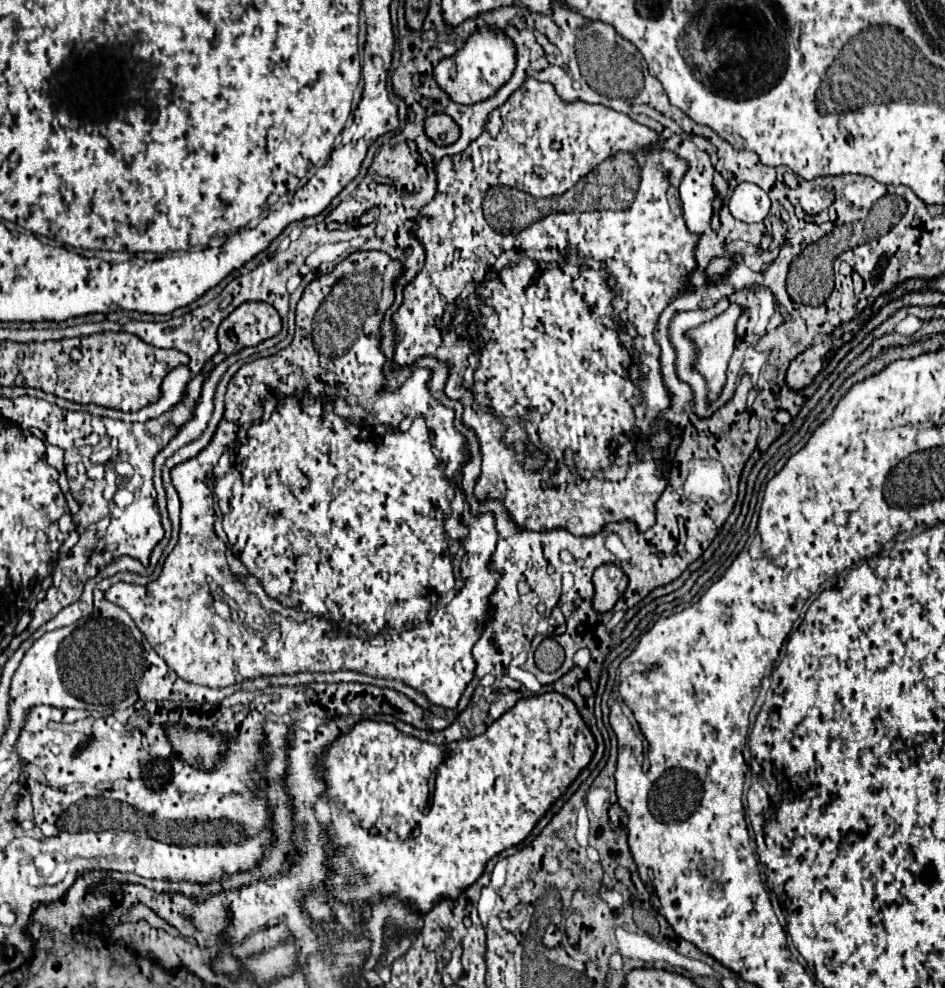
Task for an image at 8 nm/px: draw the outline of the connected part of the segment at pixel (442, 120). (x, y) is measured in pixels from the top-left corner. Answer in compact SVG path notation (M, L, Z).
M434 114L426 120L424 124L426 136L436 144L436 146L450 146L458 140L460 132L458 126L454 124L454 120L450 120L450 116L446 114Z

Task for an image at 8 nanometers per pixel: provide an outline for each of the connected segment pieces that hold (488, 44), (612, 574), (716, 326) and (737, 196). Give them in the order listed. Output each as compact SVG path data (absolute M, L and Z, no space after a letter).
M486 26L480 32L472 34L466 46L454 58L442 60L438 64L438 66L455 66L455 68L434 68L434 80L450 96L452 102L470 106L490 98L496 92L496 88L512 76L515 62L514 44L502 32Z
M606 564L594 572L592 582L594 582L594 590L596 590L594 592L594 610L610 612L614 608L614 604L620 600L620 596L624 594L628 578L620 566Z
M730 304L730 308L724 314L688 332L688 336L698 346L696 370L706 378L710 402L718 398L726 382L726 366L736 342L734 326L740 314L742 314L742 308L736 304Z
M744 182L732 192L728 200L728 208L736 220L746 224L756 224L768 216L770 198L756 184Z

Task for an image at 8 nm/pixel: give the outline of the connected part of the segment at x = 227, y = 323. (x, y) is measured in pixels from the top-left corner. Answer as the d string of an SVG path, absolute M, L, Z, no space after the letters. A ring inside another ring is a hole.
M244 302L228 318L222 320L218 330L244 330L244 344L256 346L282 328L278 312L266 302Z

